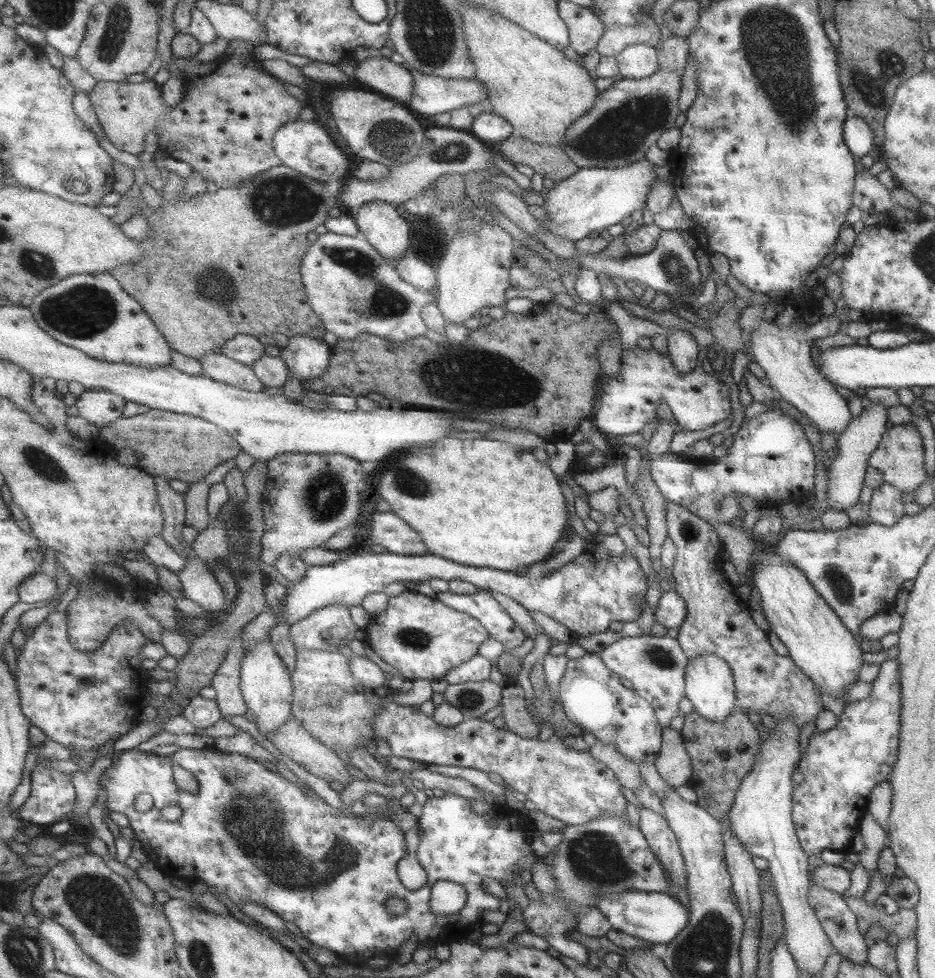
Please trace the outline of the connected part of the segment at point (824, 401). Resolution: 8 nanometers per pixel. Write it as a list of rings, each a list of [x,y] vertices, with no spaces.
[[[835,308],[832,314],[821,316],[814,324],[807,325],[805,329],[795,330],[789,327],[777,327],[773,319],[760,322],[746,337],[751,342],[751,356],[766,374],[768,385],[777,396],[786,400],[793,408],[801,412],[820,432],[830,432],[834,439],[847,428],[852,419],[845,398],[836,391],[833,383],[824,379],[816,369],[811,359],[811,345],[817,338],[833,336],[839,330],[840,309]]]

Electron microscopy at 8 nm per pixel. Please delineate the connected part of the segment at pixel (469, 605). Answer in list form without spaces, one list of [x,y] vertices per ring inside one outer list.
[[[479,589],[475,594],[468,595],[446,591],[437,593],[434,598],[450,605],[457,612],[464,612],[478,620],[489,633],[489,637],[500,642],[505,651],[521,646],[526,639],[523,630],[515,624],[489,591],[483,592]]]

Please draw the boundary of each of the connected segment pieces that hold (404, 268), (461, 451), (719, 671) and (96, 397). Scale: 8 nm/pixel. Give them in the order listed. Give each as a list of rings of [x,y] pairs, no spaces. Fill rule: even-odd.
[[[404,252],[393,262],[393,267],[398,271],[398,275],[407,281],[407,284],[422,289],[423,292],[435,291],[437,272],[434,272],[433,268],[423,260]]]
[[[443,438],[437,440],[435,444],[420,449],[421,452],[411,454],[407,452],[405,456],[401,456],[393,468],[381,478],[379,482],[378,492],[383,496],[391,507],[391,513],[403,520],[403,523],[409,525],[413,530],[417,530],[417,534],[423,538],[427,550],[431,554],[437,554],[441,558],[447,558],[451,562],[463,564],[463,566],[477,566],[477,568],[495,568],[495,570],[513,570],[515,566],[519,566],[517,570],[521,570],[521,566],[531,566],[535,562],[546,561],[555,554],[563,538],[563,532],[567,528],[569,515],[566,508],[564,496],[561,495],[560,482],[555,474],[543,462],[538,462],[529,450],[519,450],[505,444],[505,442],[495,442],[495,440],[459,440],[459,438]]]
[[[702,654],[688,659],[684,670],[684,696],[690,700],[692,710],[703,719],[713,723],[727,719],[737,707],[734,691],[733,675],[724,660],[714,654]]]
[[[88,389],[77,397],[75,406],[79,416],[98,428],[109,426],[123,417],[128,400],[124,396],[103,389]]]

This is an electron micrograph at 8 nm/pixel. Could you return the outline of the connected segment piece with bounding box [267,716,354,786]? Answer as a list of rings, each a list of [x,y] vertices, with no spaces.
[[[291,716],[289,723],[279,730],[267,734],[276,748],[313,775],[327,782],[340,782],[347,786],[354,780],[347,764],[334,749],[317,740],[297,717]]]

